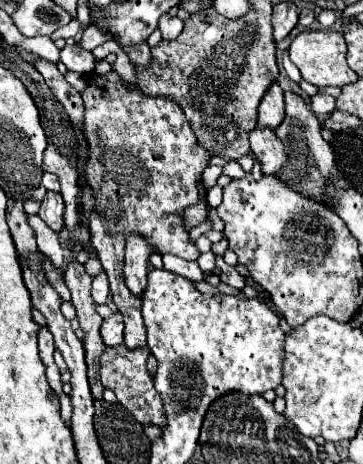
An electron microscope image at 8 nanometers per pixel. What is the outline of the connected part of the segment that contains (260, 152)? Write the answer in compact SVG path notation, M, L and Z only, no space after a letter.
M255 128L251 132L251 154L261 164L263 174L273 174L285 164L285 146L273 130Z

